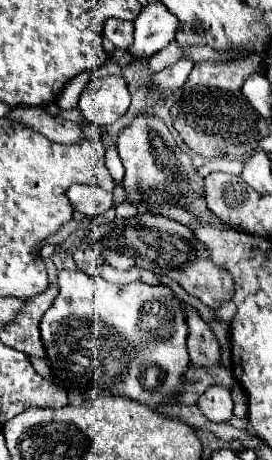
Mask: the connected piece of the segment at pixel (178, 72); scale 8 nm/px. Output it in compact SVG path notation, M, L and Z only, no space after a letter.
M181 57L181 59L179 59L177 63L173 63L171 67L155 73L153 81L155 81L155 85L157 85L157 89L159 89L161 93L167 93L167 91L179 89L179 87L187 81L191 69L193 69L193 61L187 59L187 57Z

